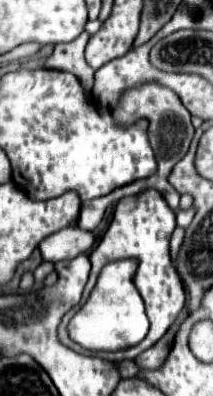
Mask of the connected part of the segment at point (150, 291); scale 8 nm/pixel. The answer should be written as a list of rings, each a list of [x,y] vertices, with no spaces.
[[[146,189],[140,197],[126,197],[120,203],[117,203],[114,209],[114,219],[112,219],[112,227],[108,227],[106,235],[102,237],[102,241],[98,243],[98,247],[89,255],[91,263],[91,271],[82,295],[80,305],[88,299],[100,269],[116,259],[138,259],[138,268],[134,277],[134,284],[146,305],[146,315],[150,319],[150,331],[146,335],[146,339],[126,351],[118,351],[118,353],[104,353],[104,351],[88,351],[82,349],[80,345],[76,345],[74,341],[70,341],[66,325],[70,321],[70,315],[66,313],[60,327],[58,327],[58,339],[62,345],[84,353],[84,355],[92,355],[92,357],[100,357],[100,359],[108,359],[108,361],[124,361],[124,359],[134,359],[138,357],[138,353],[146,351],[148,347],[156,345],[158,339],[164,337],[164,333],[170,329],[170,325],[176,321],[176,317],[180,315],[180,311],[184,309],[184,287],[180,277],[176,275],[176,269],[172,267],[172,259],[170,259],[170,235],[176,227],[176,215],[174,211],[168,207],[168,203],[164,201],[164,197],[156,191],[156,189]]]

